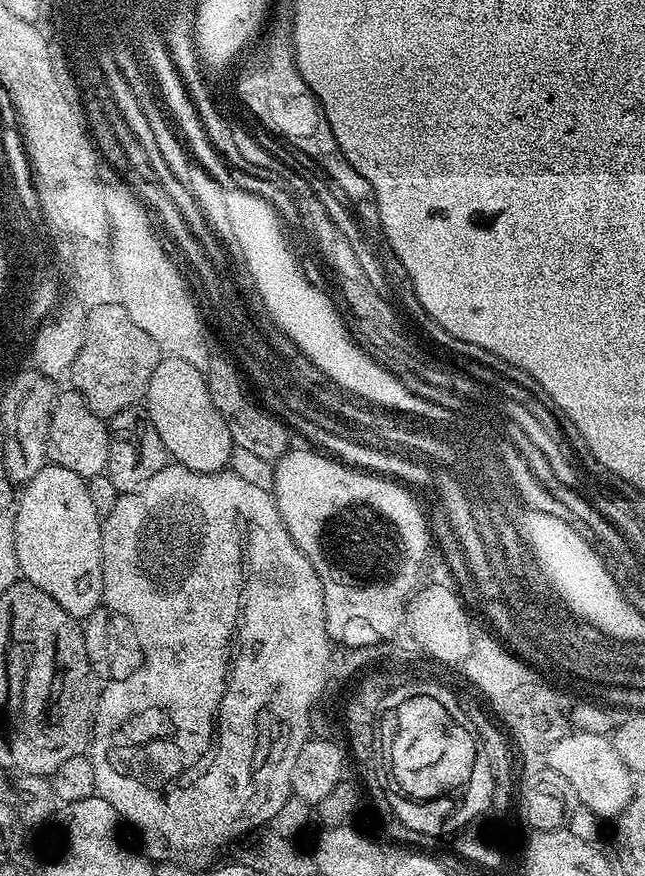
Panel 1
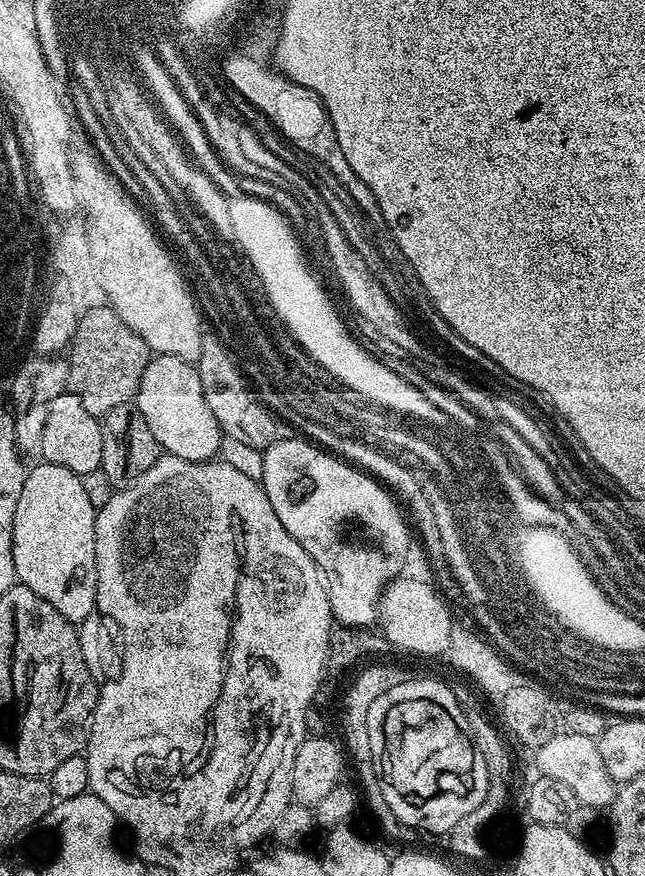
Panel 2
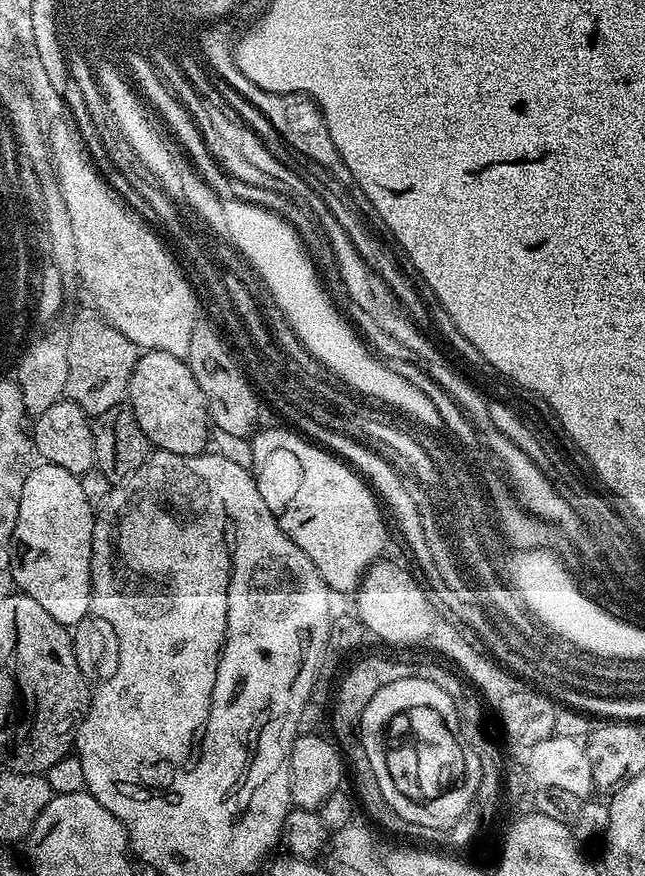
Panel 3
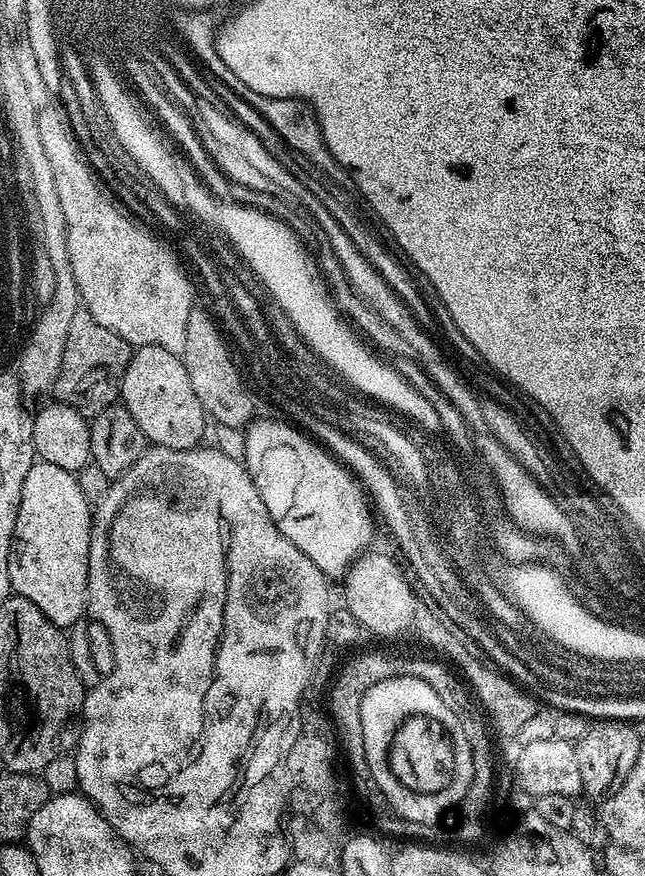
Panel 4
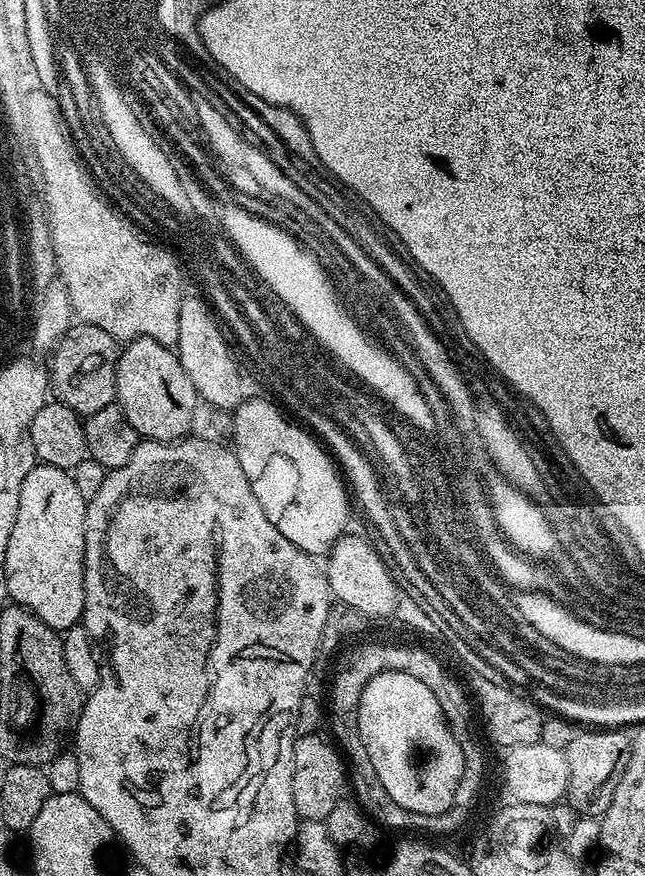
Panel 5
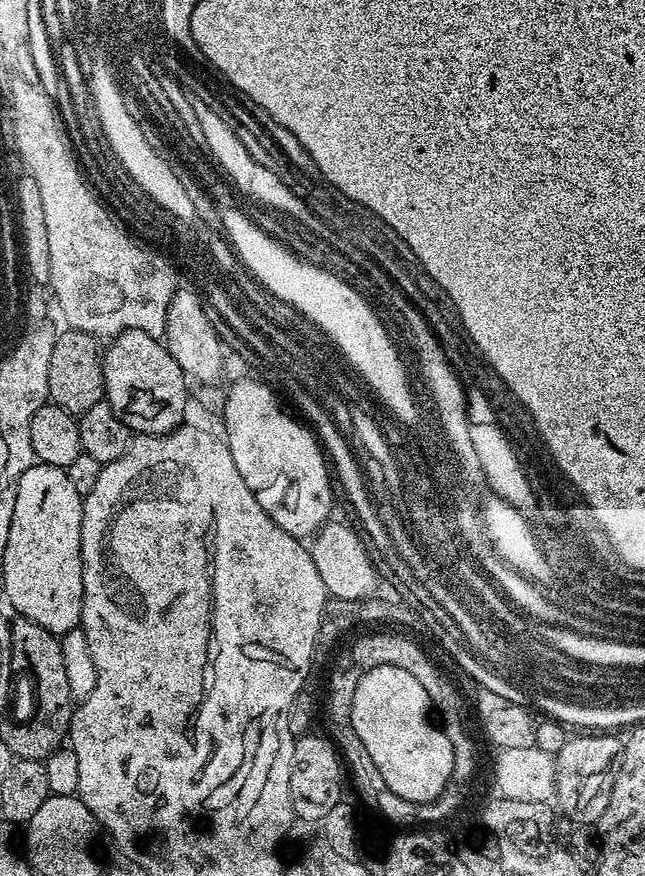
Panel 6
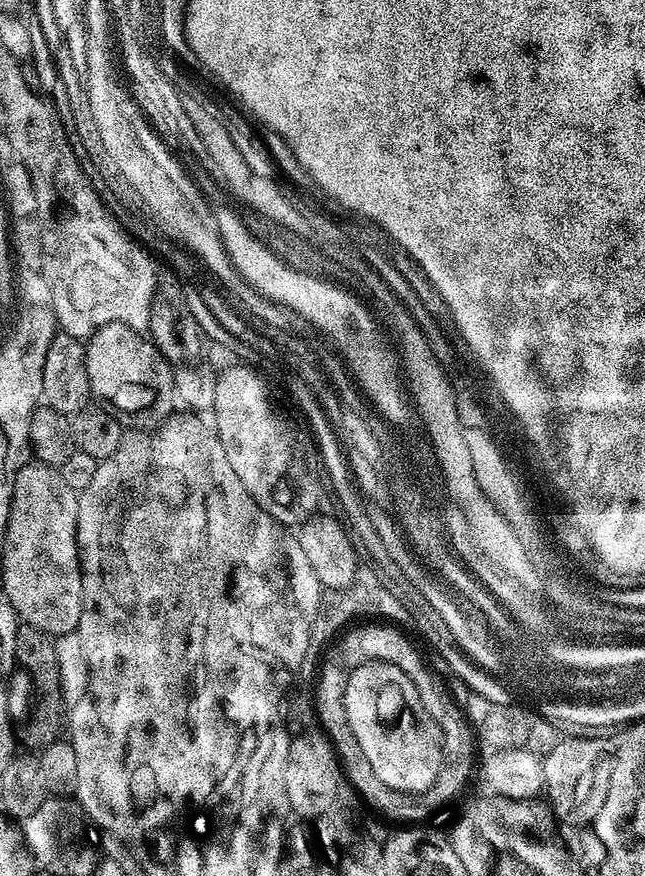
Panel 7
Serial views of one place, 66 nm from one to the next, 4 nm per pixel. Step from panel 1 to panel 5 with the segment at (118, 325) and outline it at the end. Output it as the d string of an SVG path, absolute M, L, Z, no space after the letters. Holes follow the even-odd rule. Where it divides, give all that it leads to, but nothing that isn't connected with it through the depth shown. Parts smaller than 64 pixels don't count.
M73 323L60 339L50 359L50 392L59 403L70 406L81 418L86 418L113 403L116 398L116 363L120 357L118 341L102 326Z

